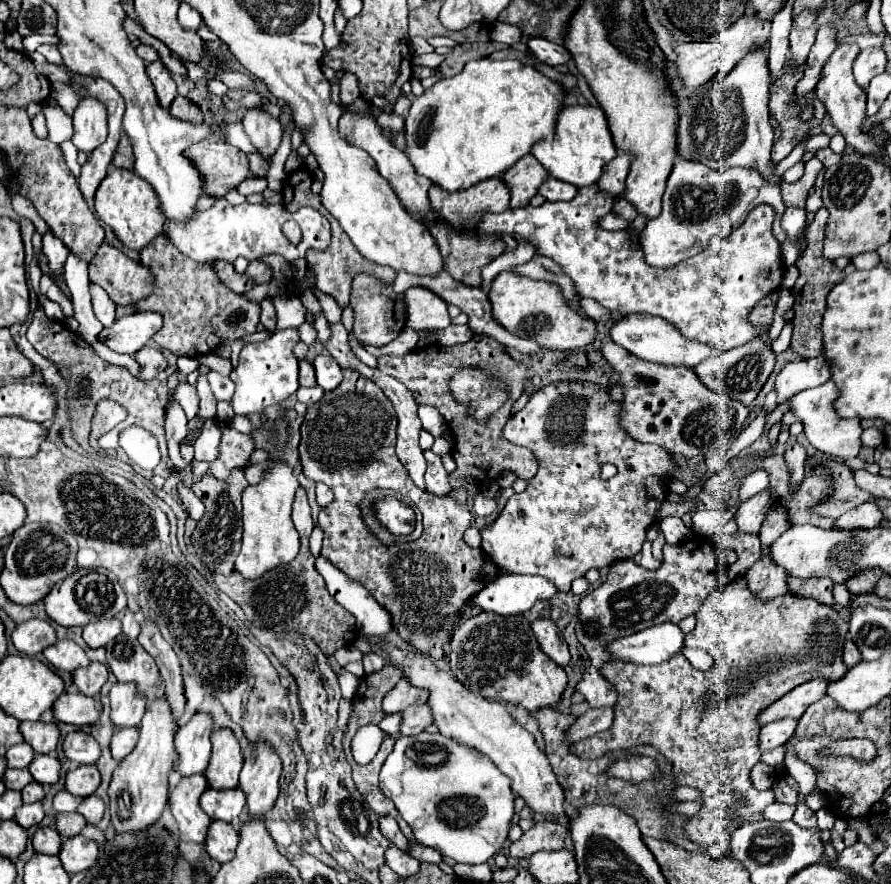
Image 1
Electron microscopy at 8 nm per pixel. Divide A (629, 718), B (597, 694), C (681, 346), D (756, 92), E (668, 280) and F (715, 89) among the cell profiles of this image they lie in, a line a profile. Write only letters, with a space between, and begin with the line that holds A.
A
B
C
D F
E

